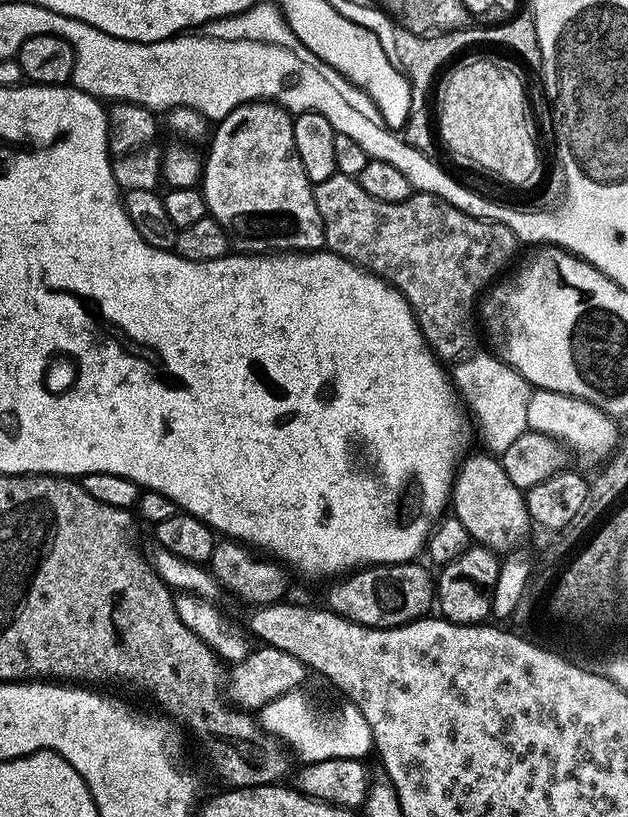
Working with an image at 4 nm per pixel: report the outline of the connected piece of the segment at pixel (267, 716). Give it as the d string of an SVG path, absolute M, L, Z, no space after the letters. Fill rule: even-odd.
M300 690L289 692L261 709L258 719L263 731L275 736L297 757L300 755L304 764L326 762L334 758L364 760L368 755L373 755L372 731L357 708L348 706L344 712L344 721L339 724L336 720L327 720L320 716L315 702L303 694Z

